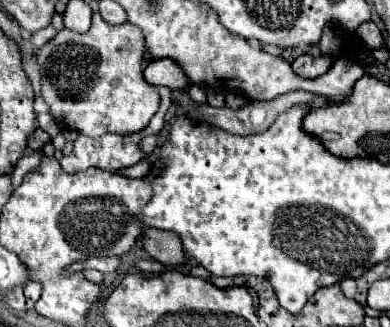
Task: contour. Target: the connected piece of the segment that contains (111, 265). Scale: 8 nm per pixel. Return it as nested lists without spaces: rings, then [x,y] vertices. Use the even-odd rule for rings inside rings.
[[[116,256],[89,258],[83,262],[76,262],[65,269],[65,274],[83,271],[85,269],[96,269],[102,273],[115,271],[120,265],[120,259]]]

